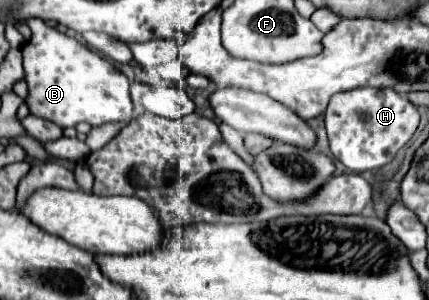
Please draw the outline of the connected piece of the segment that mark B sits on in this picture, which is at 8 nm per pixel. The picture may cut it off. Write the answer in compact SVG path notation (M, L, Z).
M30 18L28 26L32 30L32 38L22 46L24 54L24 70L26 70L26 82L30 88L30 96L26 104L30 106L30 114L42 116L60 128L76 126L78 122L88 122L92 126L104 126L104 124L130 124L134 120L134 102L130 96L130 80L116 70L108 60L100 58L96 52L88 50L74 38L60 34L58 30L46 26L40 18Z

